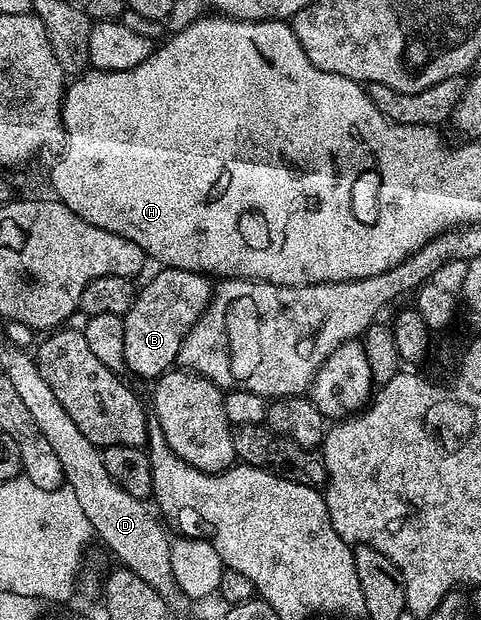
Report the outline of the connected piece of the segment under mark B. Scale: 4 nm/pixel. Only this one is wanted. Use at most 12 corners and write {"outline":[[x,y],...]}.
{"outline":[[160,273],[123,317],[125,365],[158,379],[207,310],[202,273]]}

